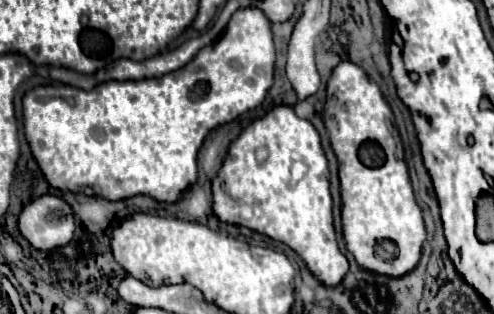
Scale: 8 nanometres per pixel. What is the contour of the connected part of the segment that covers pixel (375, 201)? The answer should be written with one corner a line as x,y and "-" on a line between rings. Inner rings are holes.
341,62
333,70
323,122
339,160
345,246
361,268
399,278
417,266
427,234
411,188
403,144
391,118
393,112
379,86
357,64

